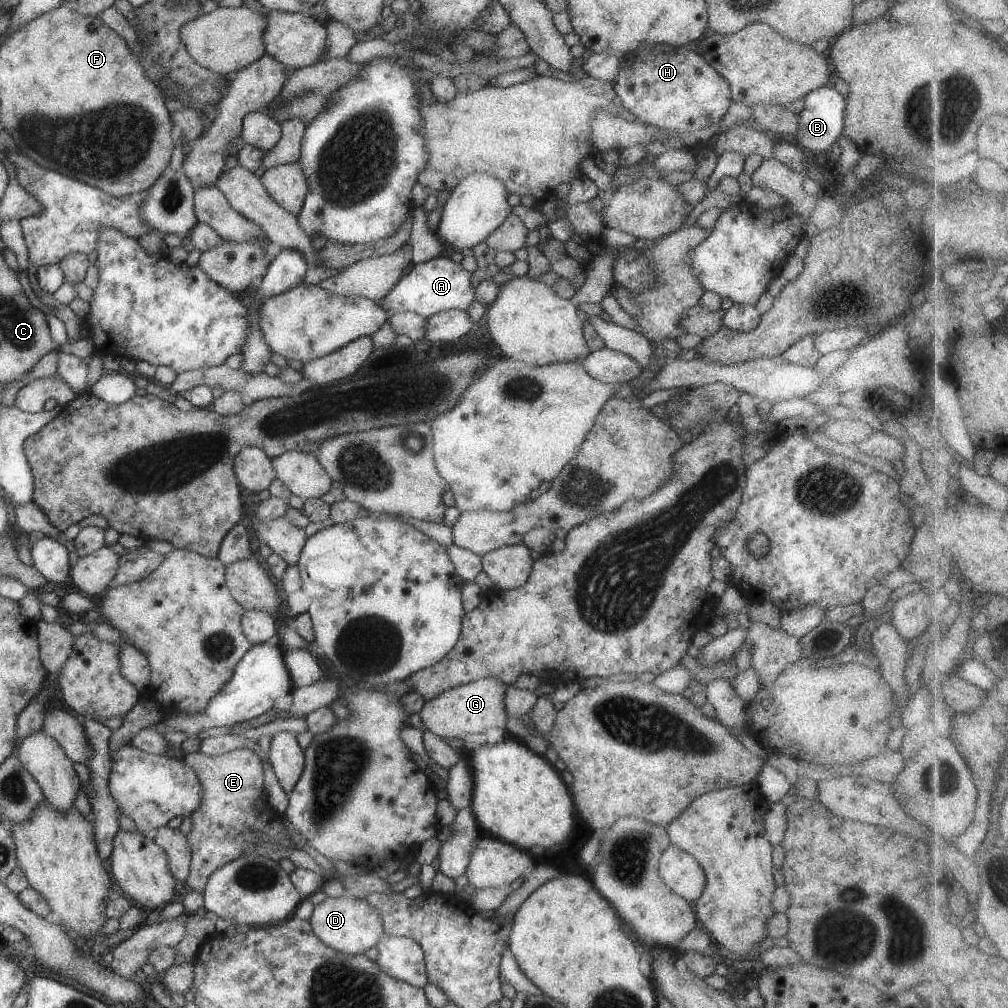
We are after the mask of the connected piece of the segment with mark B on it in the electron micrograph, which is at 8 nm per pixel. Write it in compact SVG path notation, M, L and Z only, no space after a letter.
M820 87L804 99L804 108L797 114L797 130L791 135L811 154L828 150L843 130L846 96L834 88Z

